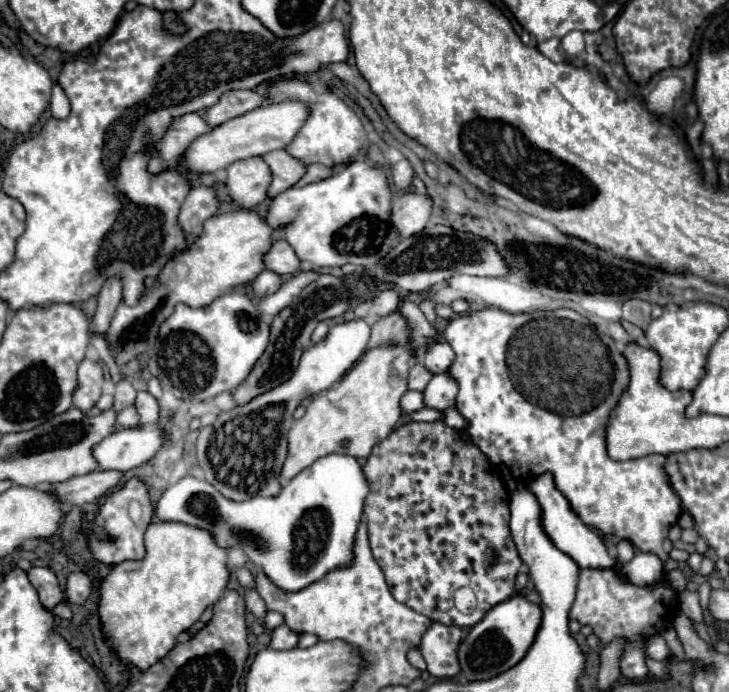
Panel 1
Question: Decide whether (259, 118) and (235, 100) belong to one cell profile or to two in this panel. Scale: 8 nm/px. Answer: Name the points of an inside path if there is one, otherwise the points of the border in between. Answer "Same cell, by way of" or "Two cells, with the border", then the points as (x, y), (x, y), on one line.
Two cells, with the border (213, 128), (226, 123), (226, 121), (230, 121), (230, 119), (245, 115), (258, 107), (265, 106), (268, 101)

